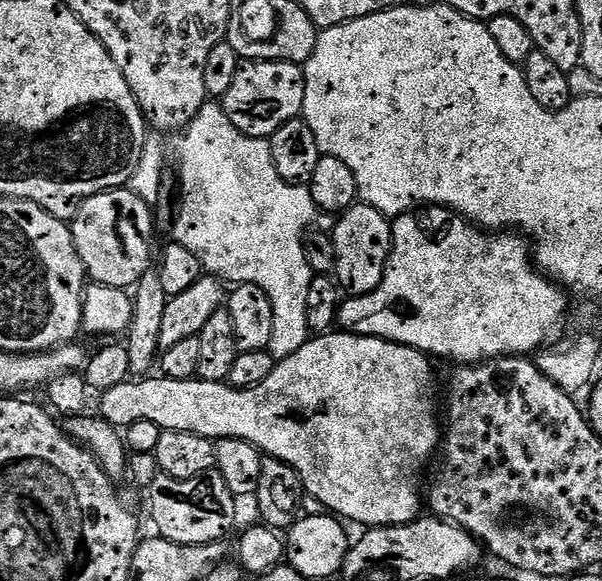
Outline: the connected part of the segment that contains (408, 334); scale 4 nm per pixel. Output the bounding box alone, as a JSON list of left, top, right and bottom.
[337,207,567,365]

